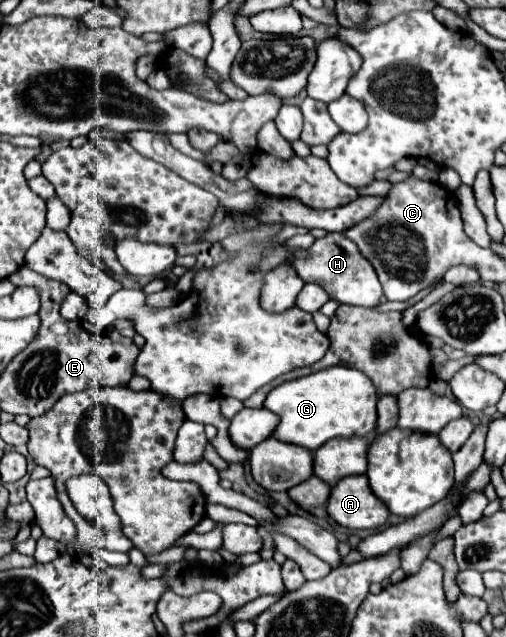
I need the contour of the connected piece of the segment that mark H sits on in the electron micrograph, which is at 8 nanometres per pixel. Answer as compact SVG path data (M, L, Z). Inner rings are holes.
M328 233L326 237L316 239L314 245L306 251L288 251L286 247L278 247L262 261L262 271L266 273L268 269L280 265L286 259L290 259L290 263L296 267L304 283L322 285L322 289L328 291L330 299L336 299L344 305L376 307L380 303L380 297L384 295L372 263L360 253L358 245L350 241L344 233Z

